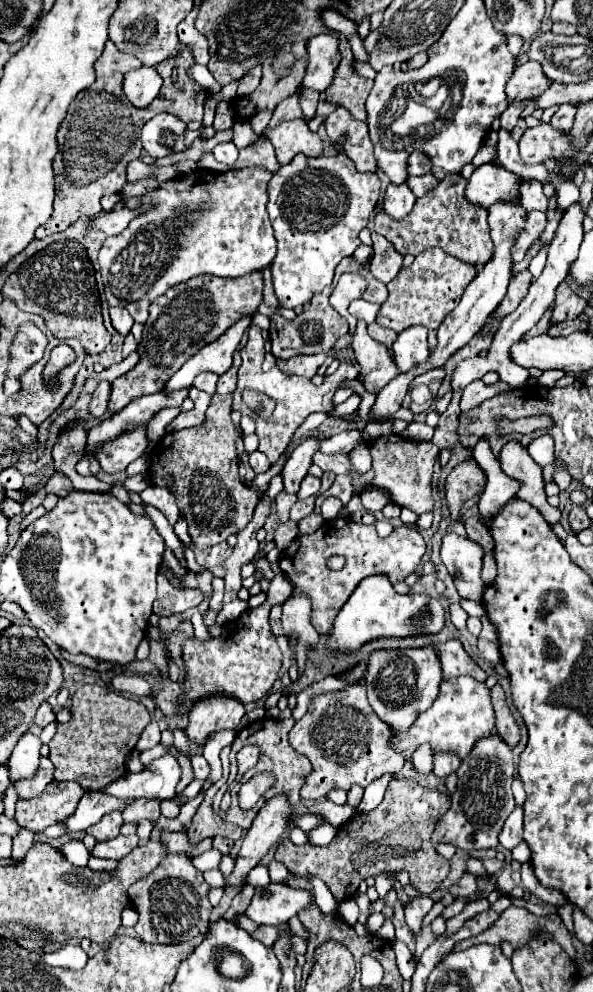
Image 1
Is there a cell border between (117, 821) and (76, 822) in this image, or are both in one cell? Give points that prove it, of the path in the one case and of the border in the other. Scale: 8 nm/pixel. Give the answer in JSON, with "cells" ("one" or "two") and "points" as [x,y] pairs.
{"cells":"two","points":[[85,833],[87,828],[102,820],[103,816],[106,816],[108,813],[122,811]]}

